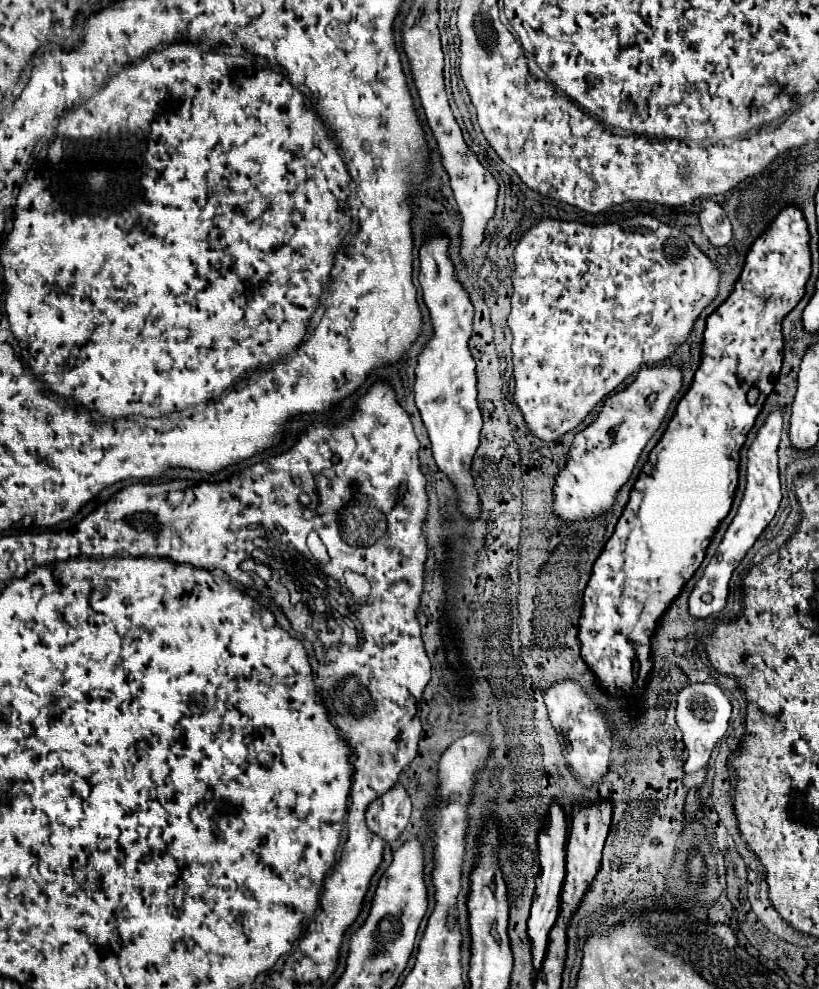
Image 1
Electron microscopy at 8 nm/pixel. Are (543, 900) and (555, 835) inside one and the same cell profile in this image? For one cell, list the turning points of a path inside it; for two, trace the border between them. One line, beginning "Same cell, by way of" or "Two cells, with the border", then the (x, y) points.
Same cell, by way of (548, 898), (555, 872)

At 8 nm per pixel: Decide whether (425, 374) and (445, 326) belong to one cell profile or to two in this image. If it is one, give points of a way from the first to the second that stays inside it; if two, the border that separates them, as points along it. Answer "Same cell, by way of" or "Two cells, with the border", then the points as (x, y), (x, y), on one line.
Same cell, by way of (431, 358)

